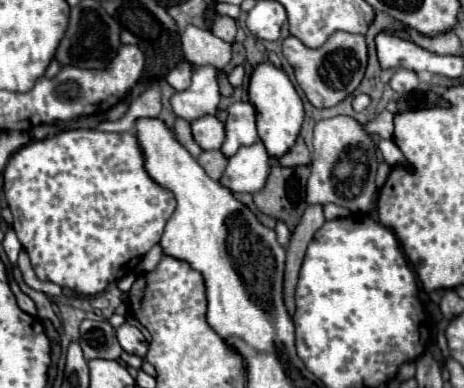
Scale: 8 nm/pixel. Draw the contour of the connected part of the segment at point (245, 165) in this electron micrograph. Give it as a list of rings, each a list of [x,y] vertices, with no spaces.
[[[260,141],[248,147],[240,147],[236,155],[228,159],[226,171],[218,181],[232,193],[256,193],[264,187],[270,173],[270,157]]]

